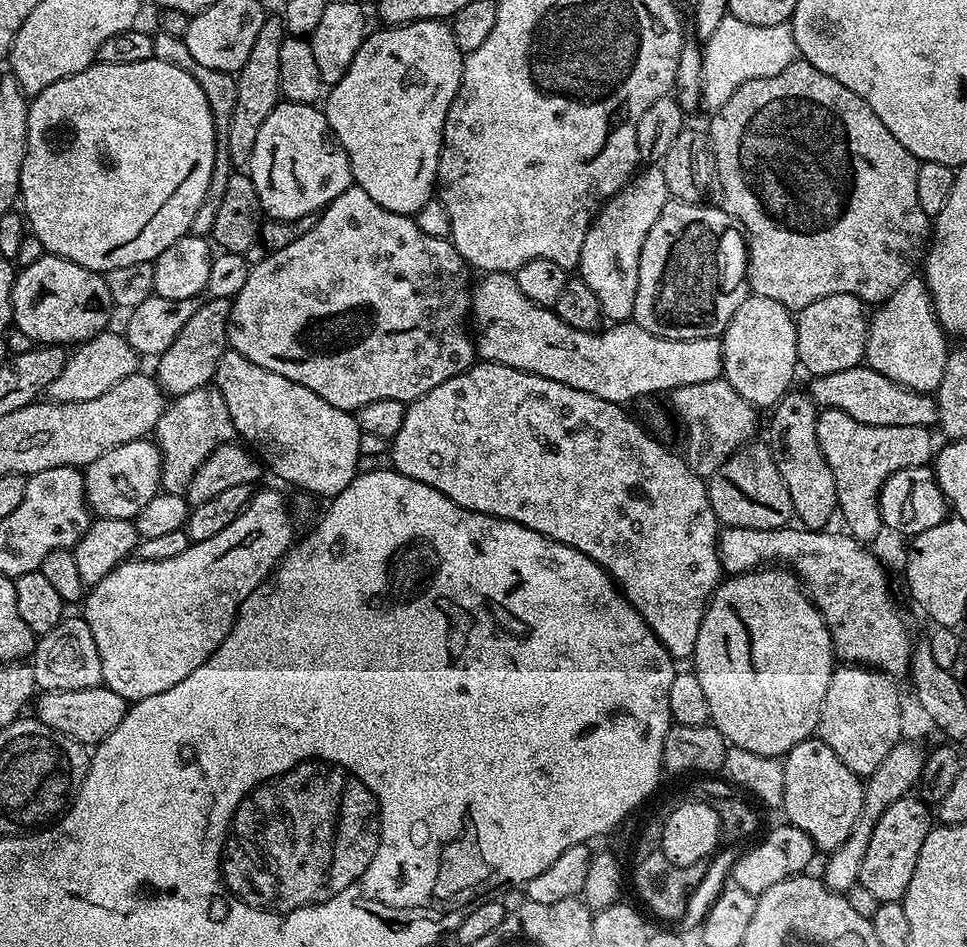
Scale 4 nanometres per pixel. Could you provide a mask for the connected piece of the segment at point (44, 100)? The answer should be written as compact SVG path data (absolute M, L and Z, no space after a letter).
M155 58L147 60L146 62L130 62L126 66L114 66L113 64L102 64L99 62L92 64L89 68L82 70L78 74L67 76L58 82L54 82L54 86L46 86L46 90L42 90L36 96L31 97L28 106L28 137L24 143L24 157L22 158L22 166L20 167L19 195L22 204L24 200L22 215L26 221L27 227L30 229L31 235L36 236L38 242L42 242L45 253L66 258L78 266L90 269L91 272L103 274L114 270L117 266L130 266L134 262L152 262L158 258L158 254L162 254L162 250L166 250L166 246L174 246L174 242L178 242L178 238L182 238L191 233L194 214L198 214L198 206L202 206L202 198L206 198L206 190L210 186L210 178L214 170L214 162L216 161L217 139L218 129L216 127L216 117L212 115L210 102L206 102L206 94L202 94L202 86L198 86L198 82L194 82L194 78L190 78L190 74L186 74L186 70L182 70L170 62L162 62Z

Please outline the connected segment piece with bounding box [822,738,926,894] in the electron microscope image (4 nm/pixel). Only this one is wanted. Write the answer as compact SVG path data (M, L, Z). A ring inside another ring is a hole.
M901 738L894 746L894 750L890 750L890 754L882 758L882 766L878 766L878 770L874 770L874 774L870 774L864 780L864 801L858 822L854 822L850 838L846 838L846 842L842 842L842 846L838 846L833 852L827 853L825 859L828 861L824 864L822 879L830 890L847 894L850 886L857 884L862 870L862 858L866 858L866 846L870 842L870 834L874 834L878 818L882 818L882 814L891 804L909 795L919 785L925 755L925 749L920 749L914 741Z

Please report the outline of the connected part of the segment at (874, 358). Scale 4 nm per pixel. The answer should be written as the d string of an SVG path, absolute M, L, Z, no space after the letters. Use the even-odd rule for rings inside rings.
M914 275L906 282L902 282L902 286L898 286L898 290L894 290L894 294L890 294L890 298L873 312L876 313L871 313L868 322L867 367L878 370L878 374L898 382L903 388L915 392L935 393L938 382L942 382L942 370L946 370L950 340L943 326L940 325L940 319L936 316L936 307L932 305L928 285L919 275Z

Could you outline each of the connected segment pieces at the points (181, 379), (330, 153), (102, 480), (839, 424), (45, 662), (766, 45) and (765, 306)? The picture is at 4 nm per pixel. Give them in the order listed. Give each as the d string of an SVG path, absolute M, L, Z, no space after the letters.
M208 298L201 303L200 309L194 314L190 314L190 322L186 322L186 326L182 326L182 330L178 330L178 338L174 338L174 342L170 342L170 350L166 350L155 361L156 372L154 371L154 379L169 397L175 398L186 394L190 390L198 390L199 388L207 388L216 379L216 371L218 370L218 362L222 358L224 352L229 351L228 347L228 310L230 304L224 298Z
M289 100L277 104L270 118L262 122L262 130L258 130L258 138L254 138L254 150L247 162L246 171L254 182L254 190L258 190L263 215L273 216L276 220L300 220L308 215L311 217L327 208L330 201L354 184L346 150L336 141L323 111L316 104Z
M145 438L114 446L102 458L94 458L84 469L84 493L89 509L99 518L122 518L135 521L138 510L150 502L160 486L160 449Z
M825 408L817 411L816 429L818 430L818 446L822 450L822 458L826 458L826 462L830 466L830 474L834 474L834 486L836 487L836 506L838 509L839 519L844 519L843 527L847 529L854 539L861 542L869 542L875 538L879 532L882 532L884 523L880 517L880 491L886 482L886 478L890 478L890 474L894 474L898 470L906 470L907 468L917 468L923 464L928 464L933 459L934 447L932 448L932 432L922 426L866 426L866 422L854 422L854 418L850 418L850 414L842 414L842 410L837 408Z
M76 614L76 616L65 615L64 619L58 622L58 626L54 626L54 630L50 630L45 636L39 637L36 641L36 651L30 657L30 663L34 670L37 689L41 693L99 688L104 683L102 658L98 658L98 646L94 646L94 634L90 634L90 626L80 614Z
M724 16L718 30L710 34L702 51L702 86L700 102L709 113L716 113L723 104L746 82L754 78L770 78L782 74L798 58L794 34L787 23L776 26L752 26L742 17Z
M750 294L734 310L734 318L719 337L724 359L723 379L728 381L746 402L758 410L771 410L793 387L792 379L798 373L798 338L793 313L774 298Z

